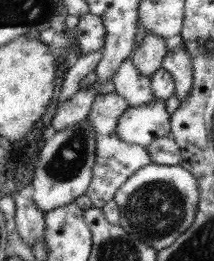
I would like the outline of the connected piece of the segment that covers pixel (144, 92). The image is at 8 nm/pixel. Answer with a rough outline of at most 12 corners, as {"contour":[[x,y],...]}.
{"contour":[[131,59],[111,76],[115,93],[127,107],[155,100],[150,79]]}

